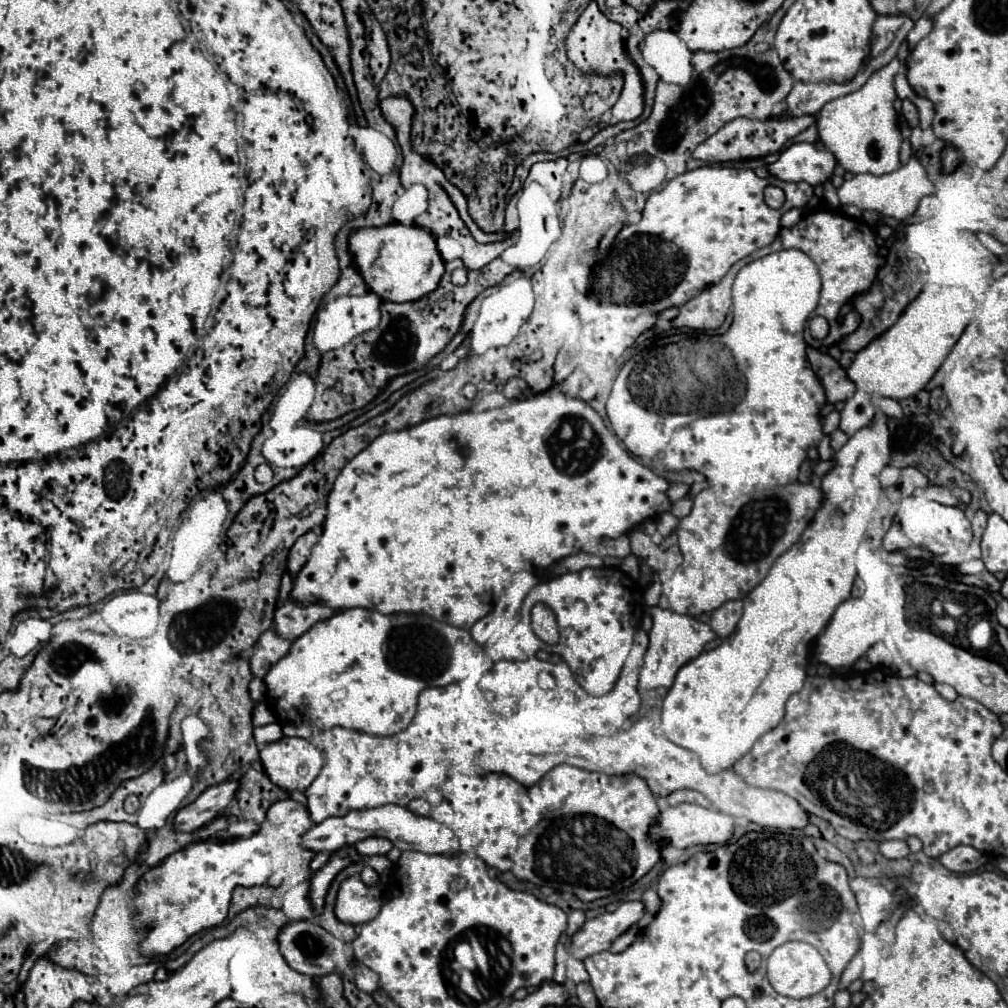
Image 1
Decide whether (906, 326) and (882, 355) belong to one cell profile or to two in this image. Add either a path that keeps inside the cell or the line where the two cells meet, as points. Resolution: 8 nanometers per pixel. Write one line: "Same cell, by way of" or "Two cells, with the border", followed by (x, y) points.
Same cell, by way of (883, 357)

